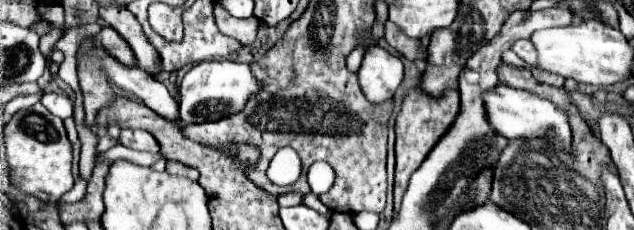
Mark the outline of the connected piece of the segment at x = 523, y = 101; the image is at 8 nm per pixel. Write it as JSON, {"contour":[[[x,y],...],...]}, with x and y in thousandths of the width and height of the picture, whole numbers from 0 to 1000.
{"contour":[[[784,365],[784,383],[771,391],[765,417],[765,470],[771,504],[771,539],[793,583],[803,609],[812,600],[863,600],[875,617],[894,678],[901,678],[901,626],[904,626],[904,583],[897,548],[897,504],[891,478],[879,470],[869,435],[860,435],[841,400],[831,391],[812,391],[793,365]]]}

